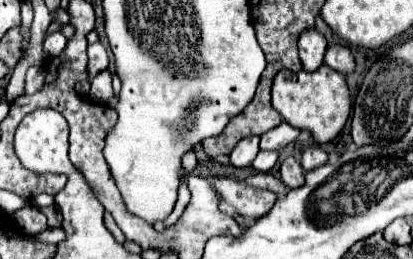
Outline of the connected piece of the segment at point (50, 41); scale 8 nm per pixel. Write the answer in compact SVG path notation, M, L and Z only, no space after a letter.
M60 31L51 33L44 40L44 52L50 57L57 57L64 50L67 42L67 38Z

